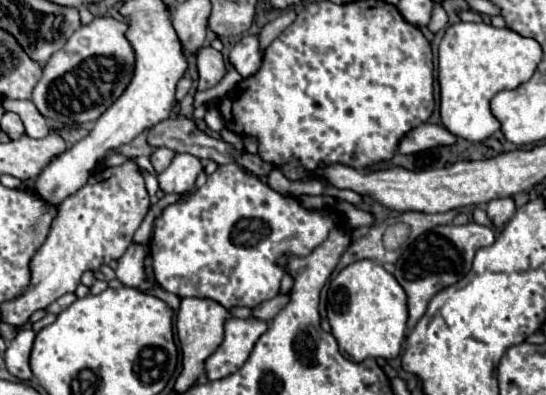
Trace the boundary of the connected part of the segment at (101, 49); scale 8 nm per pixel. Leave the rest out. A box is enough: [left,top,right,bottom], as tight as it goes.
[31,18,135,124]

